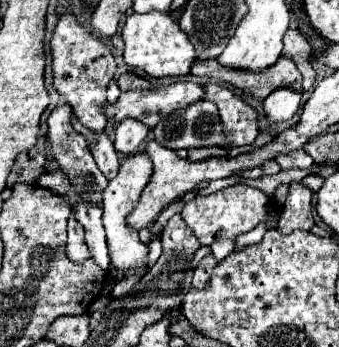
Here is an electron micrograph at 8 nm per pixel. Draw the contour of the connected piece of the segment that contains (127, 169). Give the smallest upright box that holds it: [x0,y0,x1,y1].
[102,152,152,272]

